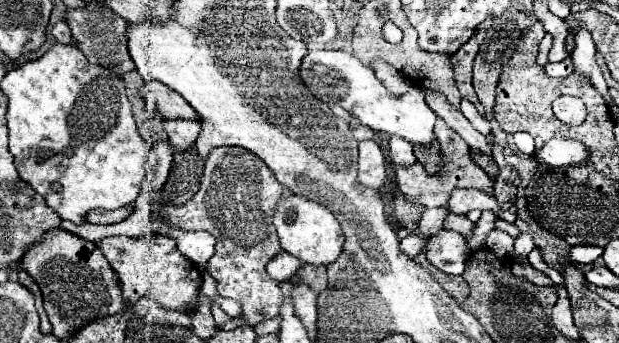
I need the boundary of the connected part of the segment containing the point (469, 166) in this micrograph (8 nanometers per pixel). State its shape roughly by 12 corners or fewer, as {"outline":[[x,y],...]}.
{"outline":[[443,120],[434,133],[447,156],[439,176],[419,162],[395,166],[405,198],[447,206],[457,188],[493,196],[495,182]]}

